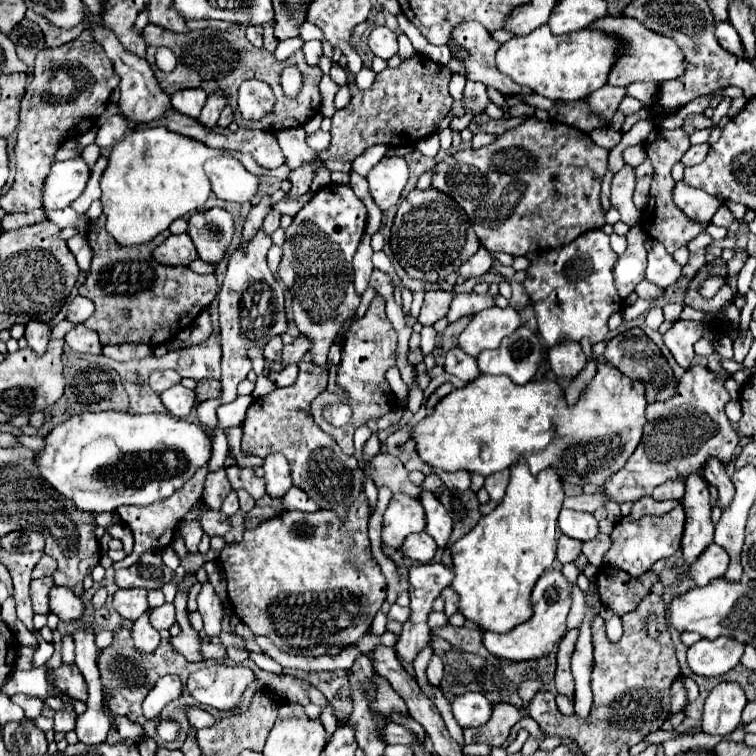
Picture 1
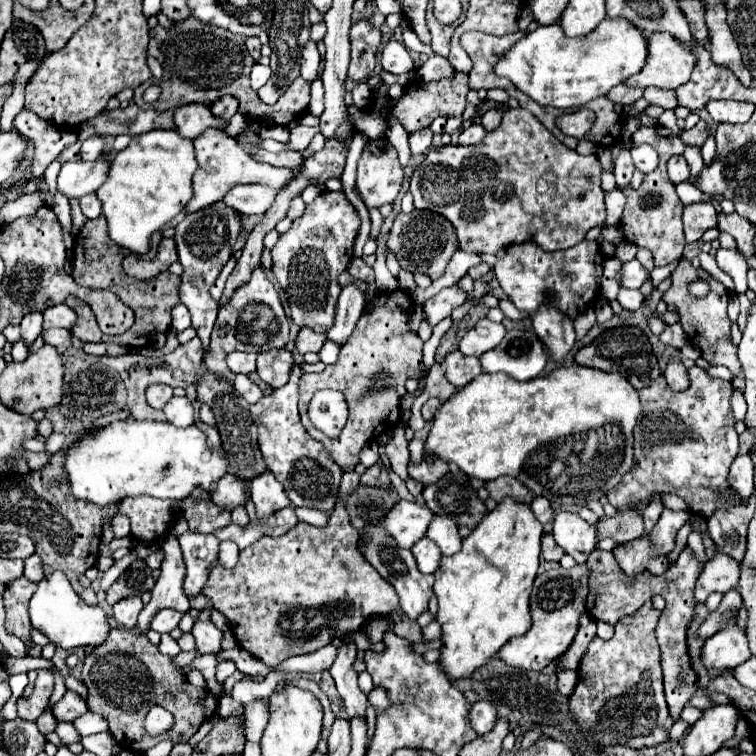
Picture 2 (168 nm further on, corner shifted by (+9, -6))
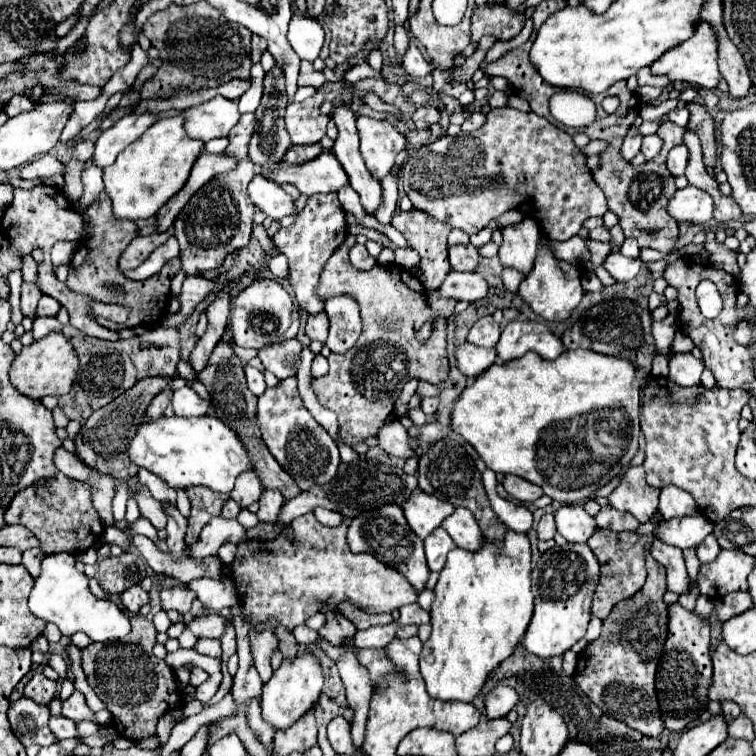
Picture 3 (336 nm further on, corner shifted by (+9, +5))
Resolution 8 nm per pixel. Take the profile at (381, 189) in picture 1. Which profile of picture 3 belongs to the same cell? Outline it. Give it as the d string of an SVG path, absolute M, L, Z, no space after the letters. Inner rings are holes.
M367 116L357 118L357 130L361 138L363 160L371 176L375 176L375 180L381 182L395 164L397 154L405 150L407 138L391 122Z

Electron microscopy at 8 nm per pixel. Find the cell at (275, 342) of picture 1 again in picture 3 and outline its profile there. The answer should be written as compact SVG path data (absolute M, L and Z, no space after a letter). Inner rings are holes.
M285 340L281 344L263 346L259 350L259 358L265 370L273 372L279 380L283 380L283 378L297 374L297 362L299 362L301 348L303 346L299 340Z

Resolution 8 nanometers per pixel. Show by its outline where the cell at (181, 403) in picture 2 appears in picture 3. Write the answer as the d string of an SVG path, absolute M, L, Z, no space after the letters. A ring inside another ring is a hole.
M189 386L175 390L171 404L177 416L205 416L209 412L209 402L201 400Z

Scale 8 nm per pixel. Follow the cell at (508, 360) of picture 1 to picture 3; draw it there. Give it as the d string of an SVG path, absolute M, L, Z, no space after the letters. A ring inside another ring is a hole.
M513 320L503 328L495 350L501 362L521 358L527 352L535 352L545 360L553 360L563 352L563 344L543 322Z

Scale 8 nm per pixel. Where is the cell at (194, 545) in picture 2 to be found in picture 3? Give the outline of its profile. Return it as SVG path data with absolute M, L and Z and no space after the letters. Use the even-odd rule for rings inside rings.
M213 518L205 524L205 528L199 534L199 540L189 546L191 558L207 558L215 556L221 544L233 542L239 544L245 540L245 528L237 520L225 520L225 518Z

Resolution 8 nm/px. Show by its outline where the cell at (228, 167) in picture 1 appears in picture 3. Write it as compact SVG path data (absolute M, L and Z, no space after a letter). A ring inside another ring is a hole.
M259 174L249 184L249 198L259 210L263 210L271 218L283 218L295 212L293 198L279 184Z

